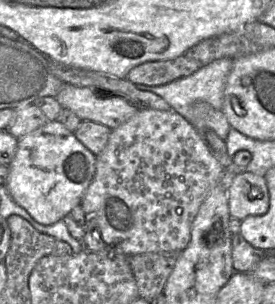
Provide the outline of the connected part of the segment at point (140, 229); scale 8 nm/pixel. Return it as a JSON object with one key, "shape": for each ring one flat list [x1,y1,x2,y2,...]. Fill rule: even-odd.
{"shape":[[140,109,129,120,112,130,105,149,97,156,94,179,83,195,80,204,85,212,87,231,98,230,108,246,120,250,128,256,149,252,183,251,190,242,192,224,201,205,211,191,219,184,222,184,224,174,225,167,216,159,198,130,183,116,174,110]]}

